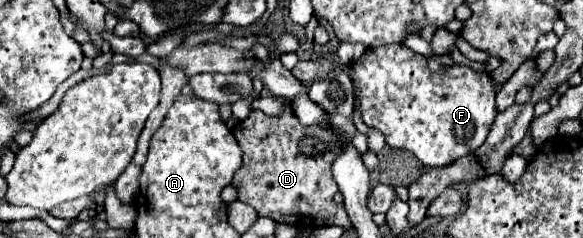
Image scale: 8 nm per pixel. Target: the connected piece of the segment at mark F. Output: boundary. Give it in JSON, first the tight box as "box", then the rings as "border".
{"box":[351,43,495,167],"border":[[[399,43],[367,49],[361,59],[351,65],[351,69],[351,79],[359,89],[359,99],[355,107],[361,113],[361,121],[381,131],[389,147],[411,151],[425,167],[445,167],[465,155],[471,155],[485,143],[489,129],[495,121],[495,89],[485,71],[453,65],[445,71],[433,73],[429,71],[427,59],[423,55],[417,55]]]}

